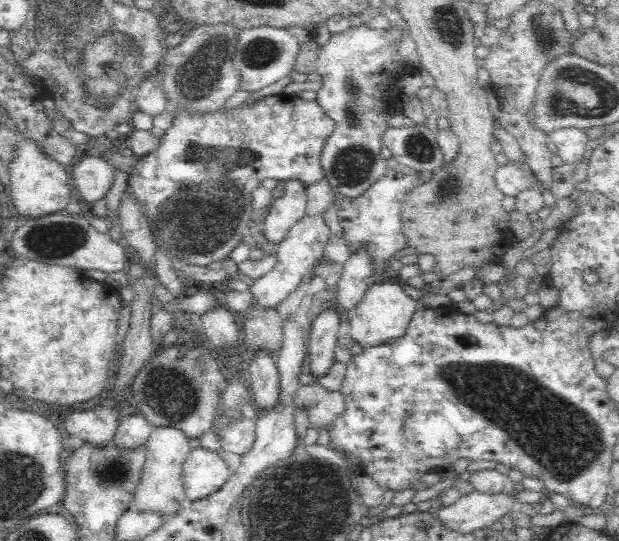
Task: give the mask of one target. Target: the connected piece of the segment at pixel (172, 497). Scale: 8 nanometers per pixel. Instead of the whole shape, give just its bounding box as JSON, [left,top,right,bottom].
[129,428,191,522]

